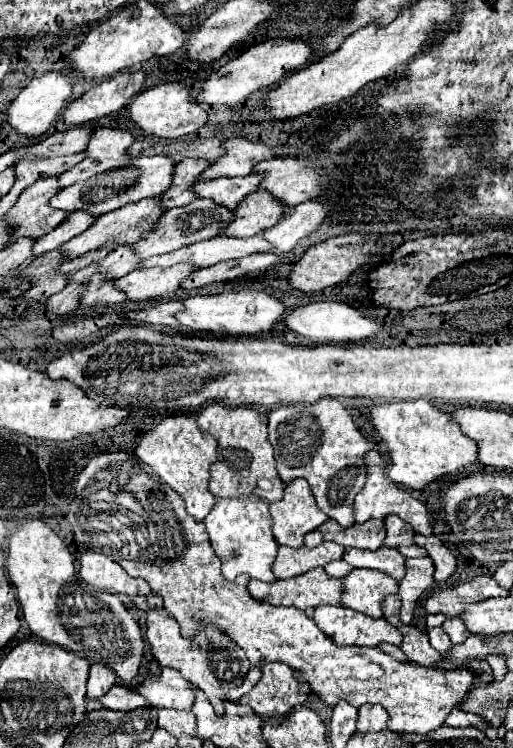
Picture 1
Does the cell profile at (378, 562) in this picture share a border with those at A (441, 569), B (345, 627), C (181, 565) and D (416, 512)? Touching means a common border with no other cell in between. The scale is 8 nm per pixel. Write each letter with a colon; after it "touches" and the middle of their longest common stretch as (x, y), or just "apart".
A: apart
B: apart
C: apart
D: apart

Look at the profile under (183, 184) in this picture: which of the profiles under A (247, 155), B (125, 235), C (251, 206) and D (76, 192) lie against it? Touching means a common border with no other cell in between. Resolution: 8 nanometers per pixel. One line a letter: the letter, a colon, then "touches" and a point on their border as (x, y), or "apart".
A: touches (204, 170)
B: touches (162, 203)
C: apart
D: touches (171, 180)

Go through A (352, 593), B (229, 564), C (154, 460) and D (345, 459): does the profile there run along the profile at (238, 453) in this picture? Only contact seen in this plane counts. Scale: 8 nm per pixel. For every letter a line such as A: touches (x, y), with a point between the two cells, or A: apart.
A: apart
B: touches (245, 494)
C: touches (217, 452)
D: touches (273, 451)

